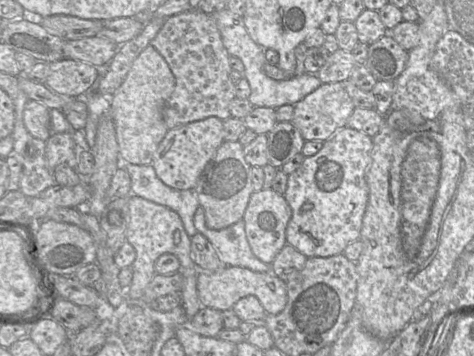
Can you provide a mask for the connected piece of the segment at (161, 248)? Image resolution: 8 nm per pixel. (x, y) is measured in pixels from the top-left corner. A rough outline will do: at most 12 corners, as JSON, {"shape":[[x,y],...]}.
{"shape":[[129,196],[126,241],[136,251],[126,289],[140,300],[155,263],[173,254],[182,307],[201,309],[191,237],[166,206]]}

